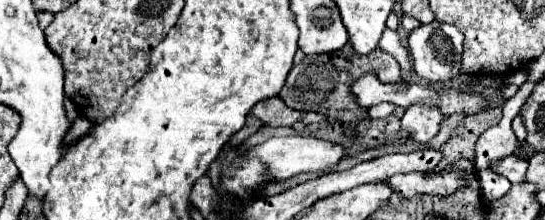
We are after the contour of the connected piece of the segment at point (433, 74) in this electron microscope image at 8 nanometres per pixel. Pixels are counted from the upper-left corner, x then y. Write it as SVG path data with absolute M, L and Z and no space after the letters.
M433 20L431 24L423 24L409 34L409 50L413 60L413 72L427 82L451 82L459 74L461 54L463 54L463 34L451 26Z

